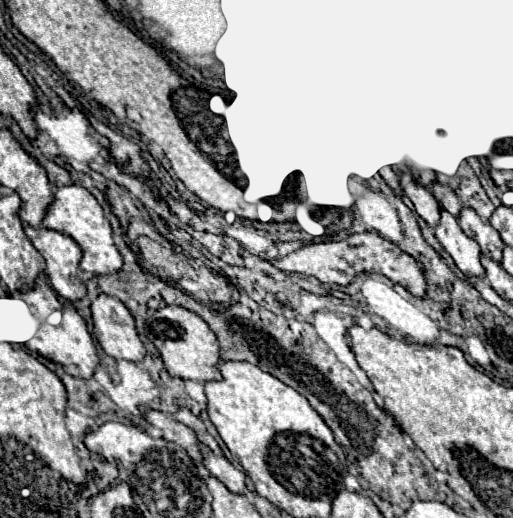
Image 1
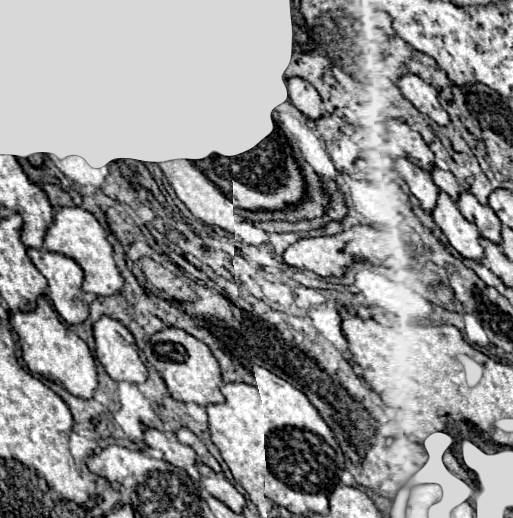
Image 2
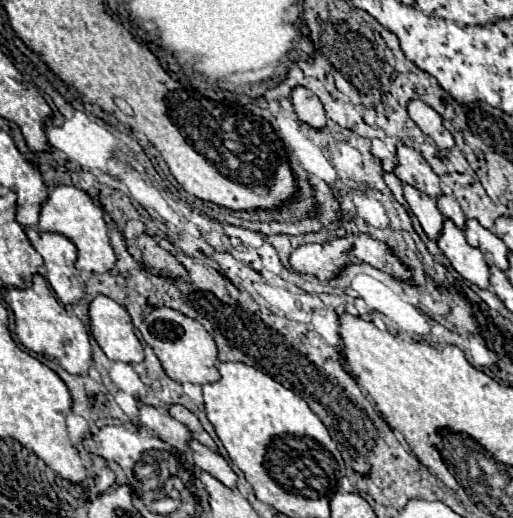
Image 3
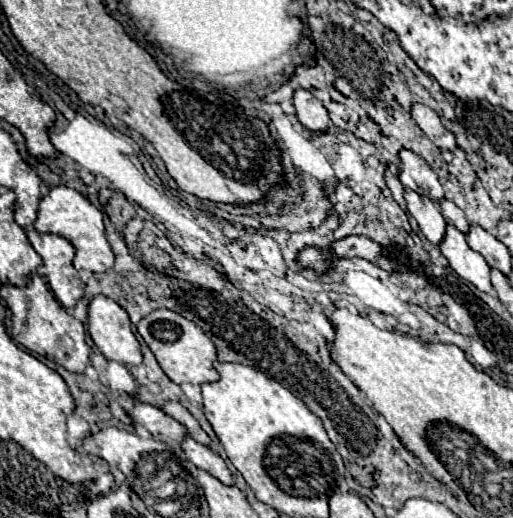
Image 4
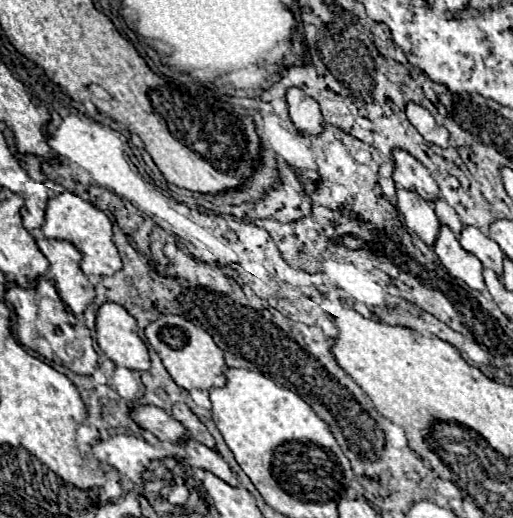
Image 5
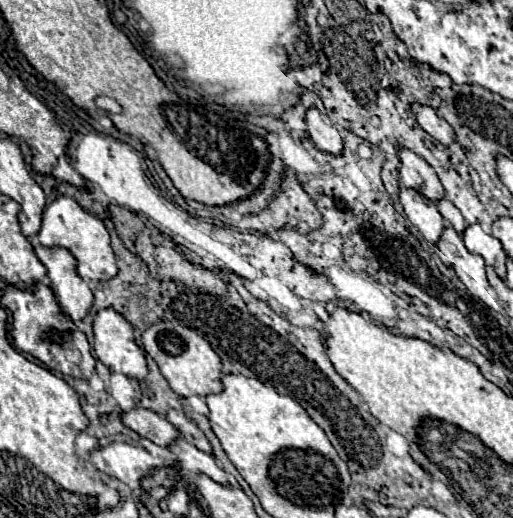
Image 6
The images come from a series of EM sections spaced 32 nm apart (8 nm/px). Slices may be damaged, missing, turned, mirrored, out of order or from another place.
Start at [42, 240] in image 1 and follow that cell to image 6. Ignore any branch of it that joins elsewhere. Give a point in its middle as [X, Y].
[74, 294]

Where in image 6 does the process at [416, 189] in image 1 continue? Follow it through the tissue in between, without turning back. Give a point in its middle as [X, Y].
[423, 215]

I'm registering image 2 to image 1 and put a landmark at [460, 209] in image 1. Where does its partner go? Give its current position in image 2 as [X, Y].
[457, 187]

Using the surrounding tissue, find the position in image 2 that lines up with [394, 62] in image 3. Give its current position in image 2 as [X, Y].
[388, 41]

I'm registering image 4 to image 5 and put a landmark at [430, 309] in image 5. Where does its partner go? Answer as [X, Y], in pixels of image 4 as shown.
[439, 314]

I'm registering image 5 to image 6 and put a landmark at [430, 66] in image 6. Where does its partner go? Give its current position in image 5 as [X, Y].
[429, 72]

